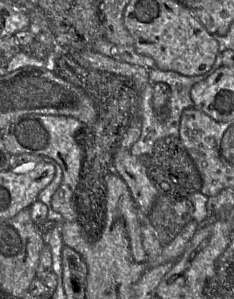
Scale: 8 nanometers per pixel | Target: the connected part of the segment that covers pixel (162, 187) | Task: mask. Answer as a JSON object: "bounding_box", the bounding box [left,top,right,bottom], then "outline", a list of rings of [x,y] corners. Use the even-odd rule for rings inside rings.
{"bounding_box":[138,137,202,199],"outline":[[[179,137],[157,140],[151,154],[138,158],[147,168],[159,194],[175,199],[200,194],[202,178]]]}

